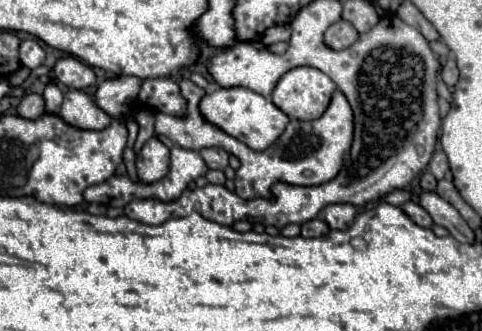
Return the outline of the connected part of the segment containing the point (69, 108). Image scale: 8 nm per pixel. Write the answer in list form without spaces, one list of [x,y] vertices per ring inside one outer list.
[[[79,89],[65,91],[65,99],[59,115],[65,123],[77,129],[89,129],[89,131],[103,131],[107,123],[111,123],[111,117],[103,113],[85,91],[79,91]]]

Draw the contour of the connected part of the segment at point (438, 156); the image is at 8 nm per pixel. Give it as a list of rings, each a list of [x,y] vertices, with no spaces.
[[[435,151],[431,161],[429,161],[429,171],[435,175],[435,179],[441,179],[449,169],[449,163],[447,163],[447,157],[443,151]]]

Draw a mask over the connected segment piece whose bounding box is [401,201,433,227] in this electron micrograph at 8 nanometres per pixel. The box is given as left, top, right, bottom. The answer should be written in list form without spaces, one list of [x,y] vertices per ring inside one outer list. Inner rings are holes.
[[[407,201],[407,203],[403,203],[403,205],[401,205],[401,211],[403,211],[407,217],[411,217],[419,227],[431,227],[431,225],[433,225],[431,217],[427,215],[427,211],[425,211],[417,201]]]

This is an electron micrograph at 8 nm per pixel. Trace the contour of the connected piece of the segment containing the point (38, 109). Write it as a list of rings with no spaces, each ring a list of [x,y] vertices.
[[[25,95],[17,107],[17,115],[23,119],[39,119],[45,113],[45,103],[41,95]]]

